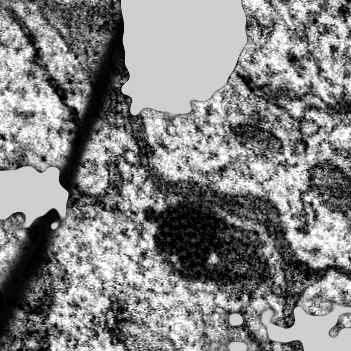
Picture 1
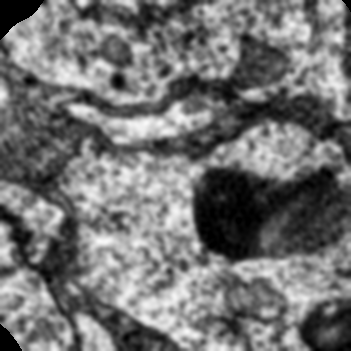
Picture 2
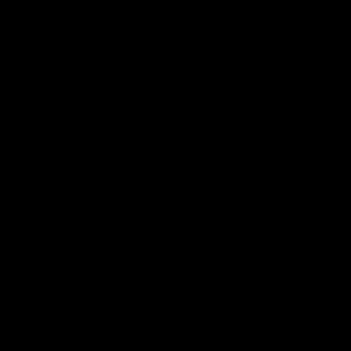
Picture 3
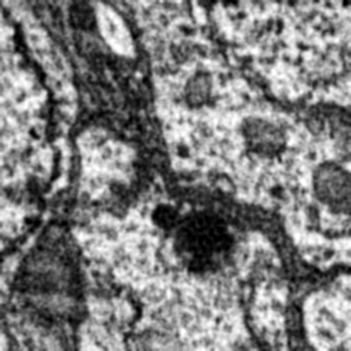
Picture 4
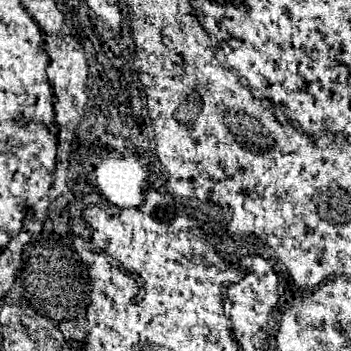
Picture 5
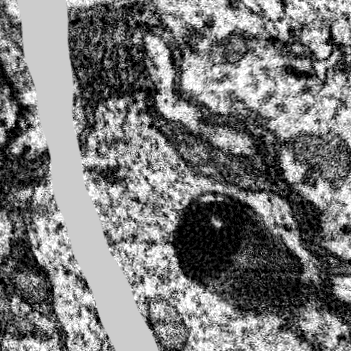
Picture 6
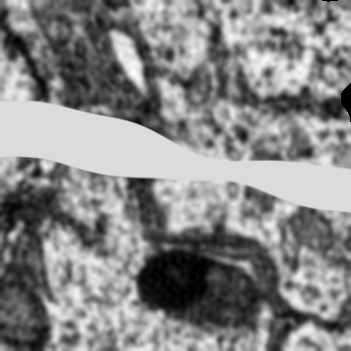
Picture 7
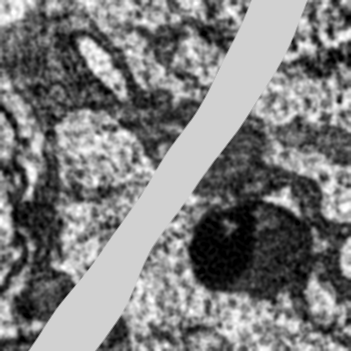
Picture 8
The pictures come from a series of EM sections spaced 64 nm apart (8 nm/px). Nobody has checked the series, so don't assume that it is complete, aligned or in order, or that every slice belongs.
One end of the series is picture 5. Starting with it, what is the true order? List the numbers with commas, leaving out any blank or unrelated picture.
5, 4, 1, 7, 8, 6, 2

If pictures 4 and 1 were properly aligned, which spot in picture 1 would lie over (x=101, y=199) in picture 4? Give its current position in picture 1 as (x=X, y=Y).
(x=83, y=196)

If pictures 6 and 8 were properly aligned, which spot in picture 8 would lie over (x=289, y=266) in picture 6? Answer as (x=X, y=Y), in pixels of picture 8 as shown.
(x=300, y=246)

